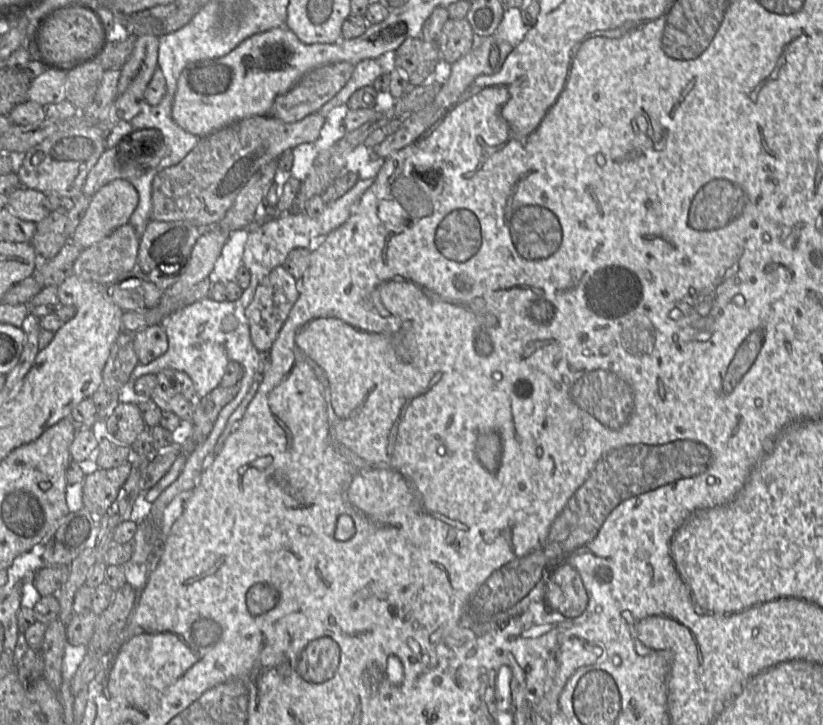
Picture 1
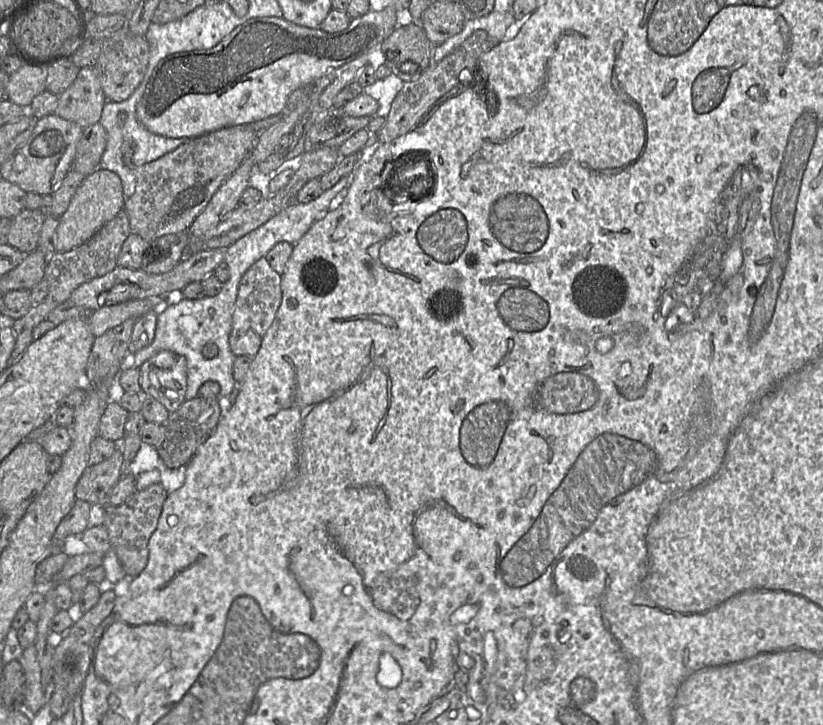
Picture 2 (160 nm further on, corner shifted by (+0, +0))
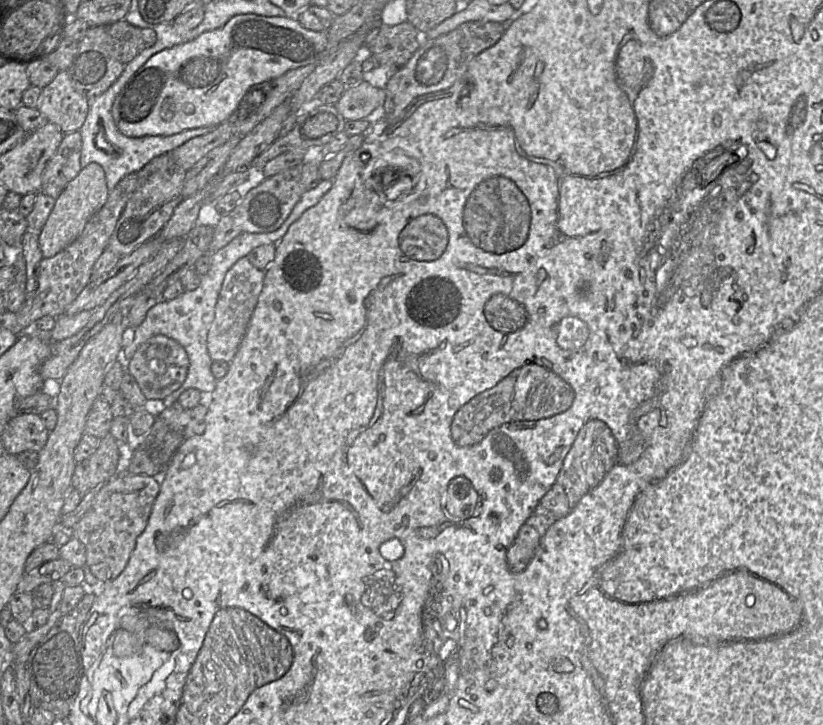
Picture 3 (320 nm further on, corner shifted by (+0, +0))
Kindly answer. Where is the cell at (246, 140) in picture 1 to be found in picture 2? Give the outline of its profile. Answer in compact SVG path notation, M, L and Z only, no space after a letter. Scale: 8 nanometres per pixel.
M279 113L264 120L225 127L191 138L187 143L180 145L173 151L145 164L138 174L134 194L125 202L124 209L129 218L131 233L139 235L150 243L162 235L188 230L220 186L253 152L259 135L282 118L283 113Z

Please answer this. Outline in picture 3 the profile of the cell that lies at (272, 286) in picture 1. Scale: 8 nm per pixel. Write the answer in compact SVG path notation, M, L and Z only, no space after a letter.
M246 257L240 258L226 273L215 307L215 317L207 336L207 349L213 361L231 362L246 334L247 327L264 284L265 271L254 267Z

